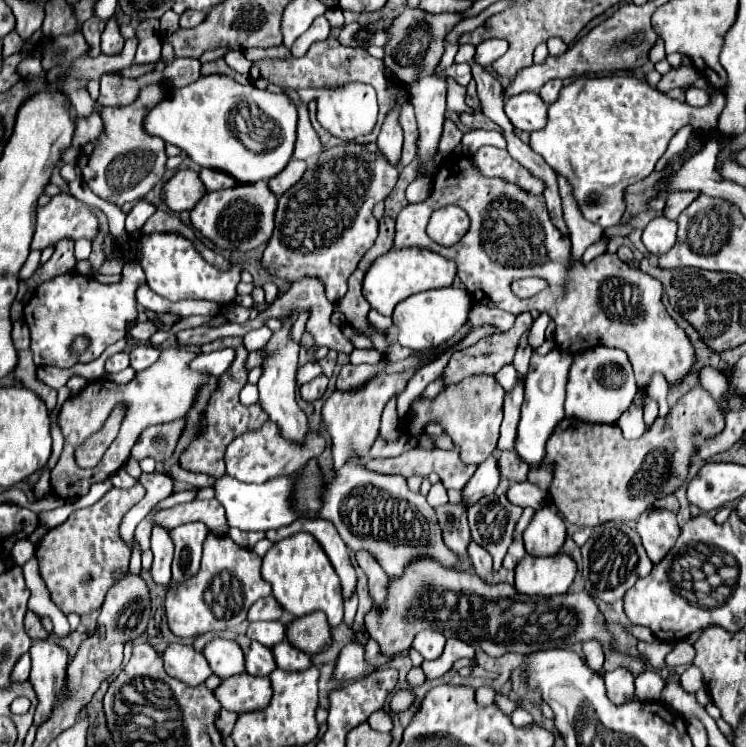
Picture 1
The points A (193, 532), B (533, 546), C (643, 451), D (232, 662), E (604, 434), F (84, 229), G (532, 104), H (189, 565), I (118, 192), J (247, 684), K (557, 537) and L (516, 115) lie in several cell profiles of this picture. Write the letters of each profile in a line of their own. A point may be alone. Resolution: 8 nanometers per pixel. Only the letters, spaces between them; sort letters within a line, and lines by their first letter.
A H
B K
C E
D
F
G L
I
J

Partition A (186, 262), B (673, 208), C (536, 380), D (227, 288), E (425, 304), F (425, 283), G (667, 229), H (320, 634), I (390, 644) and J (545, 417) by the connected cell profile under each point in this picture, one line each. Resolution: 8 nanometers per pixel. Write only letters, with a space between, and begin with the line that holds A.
A D
B
C J
E
F
G
H
I

